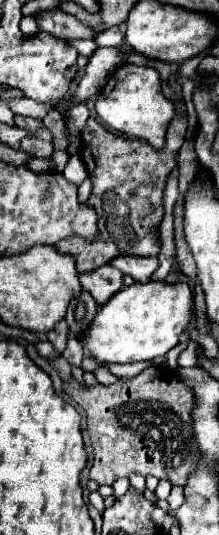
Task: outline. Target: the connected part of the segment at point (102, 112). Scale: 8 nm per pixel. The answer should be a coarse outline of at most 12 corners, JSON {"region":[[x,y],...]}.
{"region":[[123,64],[97,98],[99,120],[165,148],[175,106],[155,68]]}

